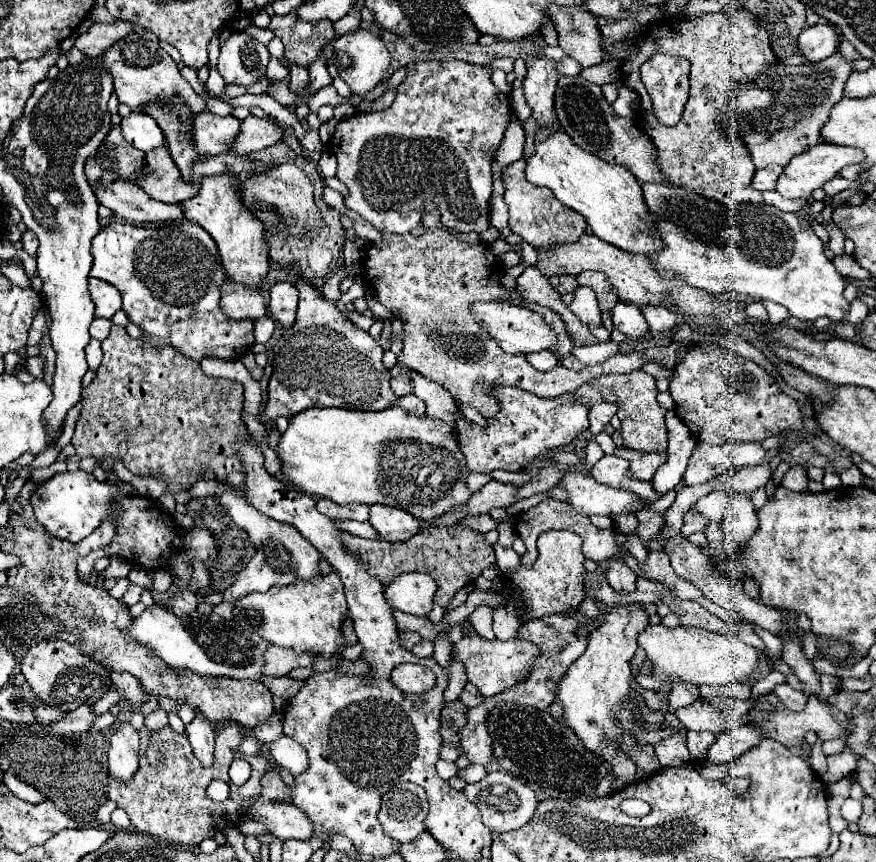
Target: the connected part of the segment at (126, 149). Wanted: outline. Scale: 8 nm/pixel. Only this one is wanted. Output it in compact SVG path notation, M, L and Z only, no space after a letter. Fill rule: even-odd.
M113 127L109 131L95 157L99 157L99 165L103 165L105 171L115 171L119 181L131 181L131 177L139 177L139 173L143 173L145 153L139 153L139 149L121 137L121 127Z

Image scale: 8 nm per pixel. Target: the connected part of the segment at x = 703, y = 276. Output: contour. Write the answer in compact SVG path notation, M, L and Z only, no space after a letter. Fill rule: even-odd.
M643 183L645 203L649 213L655 215L655 229L661 235L665 249L649 255L659 275L673 279L683 277L689 285L709 293L747 293L751 297L775 301L797 317L799 321L815 321L827 317L831 321L845 321L849 303L843 297L845 281L835 269L833 261L825 255L821 239L813 229L795 213L783 213L771 205L723 205L697 195L695 191L679 185Z

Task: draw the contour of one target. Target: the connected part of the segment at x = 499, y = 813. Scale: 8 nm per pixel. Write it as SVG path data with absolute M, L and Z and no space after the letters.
M505 771L487 773L487 777L481 779L479 783L467 785L463 793L471 803L475 803L479 807L483 823L493 833L505 833L505 831L515 831L515 829L523 827L533 817L533 811L537 807L537 797L535 797L533 789L519 783L513 775L509 775Z

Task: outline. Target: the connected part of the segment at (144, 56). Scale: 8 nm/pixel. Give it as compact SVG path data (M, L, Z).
M131 33L129 37L117 41L109 51L103 53L103 61L107 65L107 71L113 75L117 99L121 103L129 105L131 109L143 107L151 101L163 103L171 97L183 97L183 101L187 101L187 107L191 109L191 113L199 115L201 111L205 111L205 99L215 97L215 93L211 93L211 91L207 91L205 97L197 95L193 91L193 87L181 77L177 63L171 59L171 55L157 41L147 41L137 33Z

